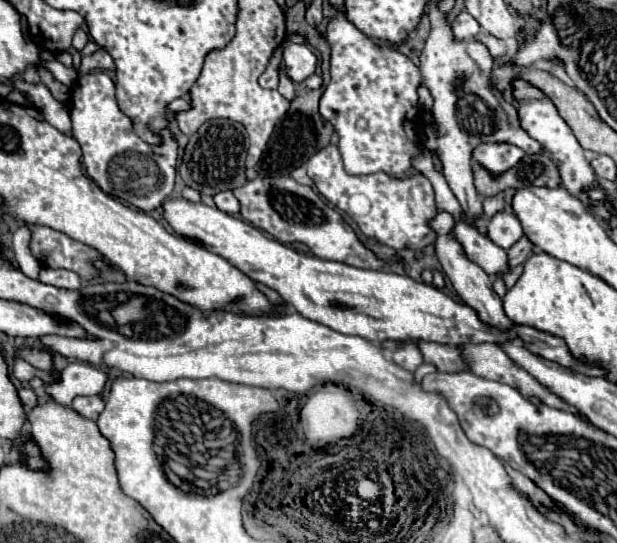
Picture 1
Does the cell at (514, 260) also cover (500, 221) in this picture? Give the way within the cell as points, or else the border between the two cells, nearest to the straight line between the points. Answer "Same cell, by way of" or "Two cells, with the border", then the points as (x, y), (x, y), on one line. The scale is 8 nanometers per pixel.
Two cells, with the border (507, 251), (509, 250), (509, 248), (511, 248), (511, 246), (513, 246), (513, 244), (516, 244), (524, 235)

